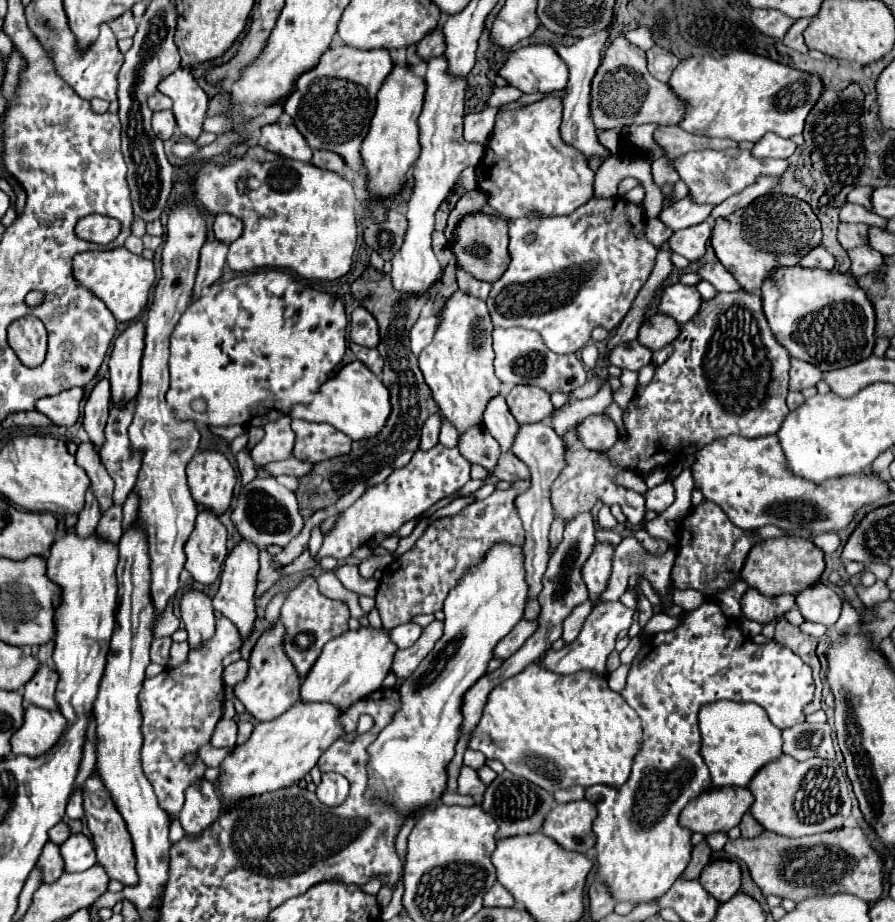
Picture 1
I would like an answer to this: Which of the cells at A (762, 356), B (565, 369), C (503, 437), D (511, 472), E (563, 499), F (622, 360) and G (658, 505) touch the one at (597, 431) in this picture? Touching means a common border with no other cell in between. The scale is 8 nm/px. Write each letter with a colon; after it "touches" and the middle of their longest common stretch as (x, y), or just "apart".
A: touches (611, 446)
B: apart
C: apart
D: apart
E: touches (583, 444)
F: apart
G: apart

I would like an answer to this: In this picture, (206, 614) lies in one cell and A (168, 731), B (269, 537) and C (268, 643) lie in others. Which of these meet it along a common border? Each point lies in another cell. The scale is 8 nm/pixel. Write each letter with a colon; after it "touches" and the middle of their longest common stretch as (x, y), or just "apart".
A: touches (209, 638)
B: apart
C: apart

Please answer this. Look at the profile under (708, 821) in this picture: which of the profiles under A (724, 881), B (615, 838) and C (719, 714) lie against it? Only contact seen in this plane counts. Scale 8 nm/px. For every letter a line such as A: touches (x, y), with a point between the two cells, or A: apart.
A: apart
B: touches (684, 807)
C: touches (729, 785)

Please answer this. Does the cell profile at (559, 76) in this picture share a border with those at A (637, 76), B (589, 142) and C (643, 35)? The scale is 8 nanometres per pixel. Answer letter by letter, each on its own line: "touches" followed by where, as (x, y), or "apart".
A: apart
B: touches (566, 66)
C: apart

